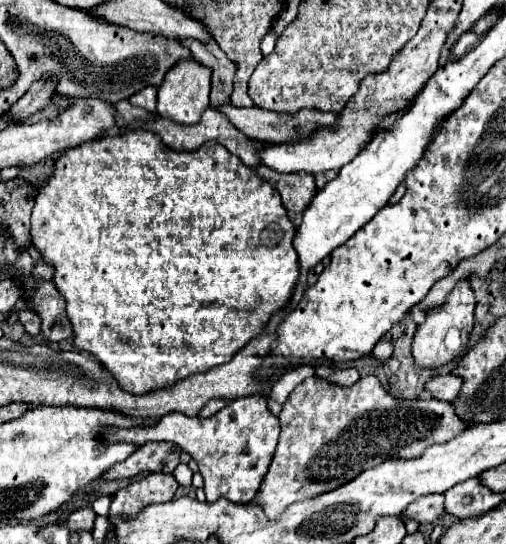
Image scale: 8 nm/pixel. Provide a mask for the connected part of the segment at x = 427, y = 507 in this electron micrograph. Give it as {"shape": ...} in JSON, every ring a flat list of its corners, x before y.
{"shape":[[430,494,428,498,420,498,420,502,412,502,404,516,414,518,418,522,434,522,444,514,444,494]]}

